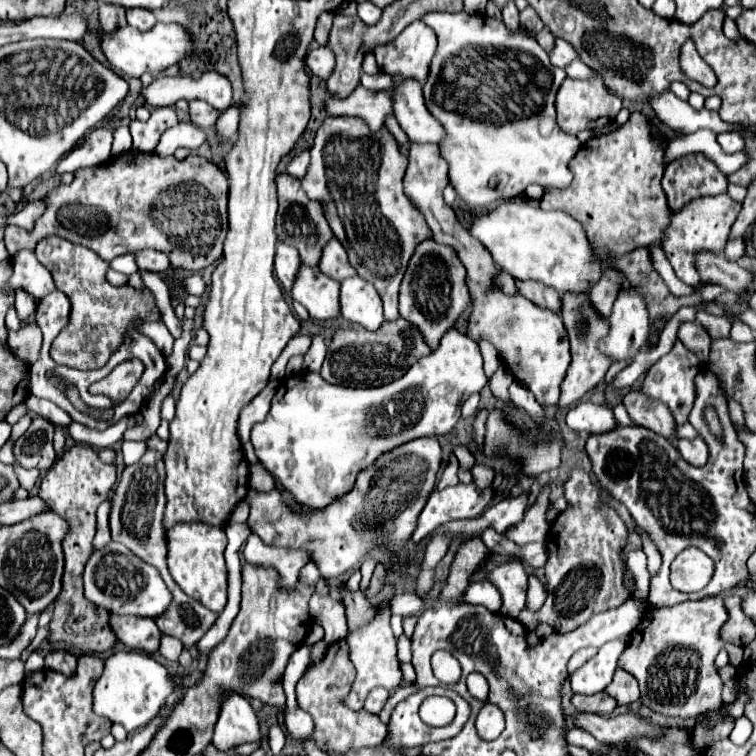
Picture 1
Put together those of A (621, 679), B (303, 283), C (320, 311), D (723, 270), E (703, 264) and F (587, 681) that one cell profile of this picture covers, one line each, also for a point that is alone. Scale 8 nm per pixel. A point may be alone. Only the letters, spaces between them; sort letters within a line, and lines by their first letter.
A
B C
D E
F

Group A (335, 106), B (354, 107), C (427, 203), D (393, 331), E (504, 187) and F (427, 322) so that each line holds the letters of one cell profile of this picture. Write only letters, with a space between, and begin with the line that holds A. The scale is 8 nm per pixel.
A B
C
D
E
F

